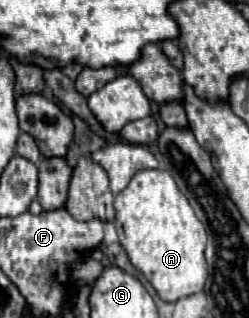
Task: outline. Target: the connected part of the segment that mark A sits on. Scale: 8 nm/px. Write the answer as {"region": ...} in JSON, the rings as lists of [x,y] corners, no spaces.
{"region":[[[161,169],[139,171],[115,197],[113,207],[115,223],[123,229],[121,245],[163,301],[177,301],[203,291],[207,279],[207,261],[203,255],[207,243],[205,227],[171,173]]]}

